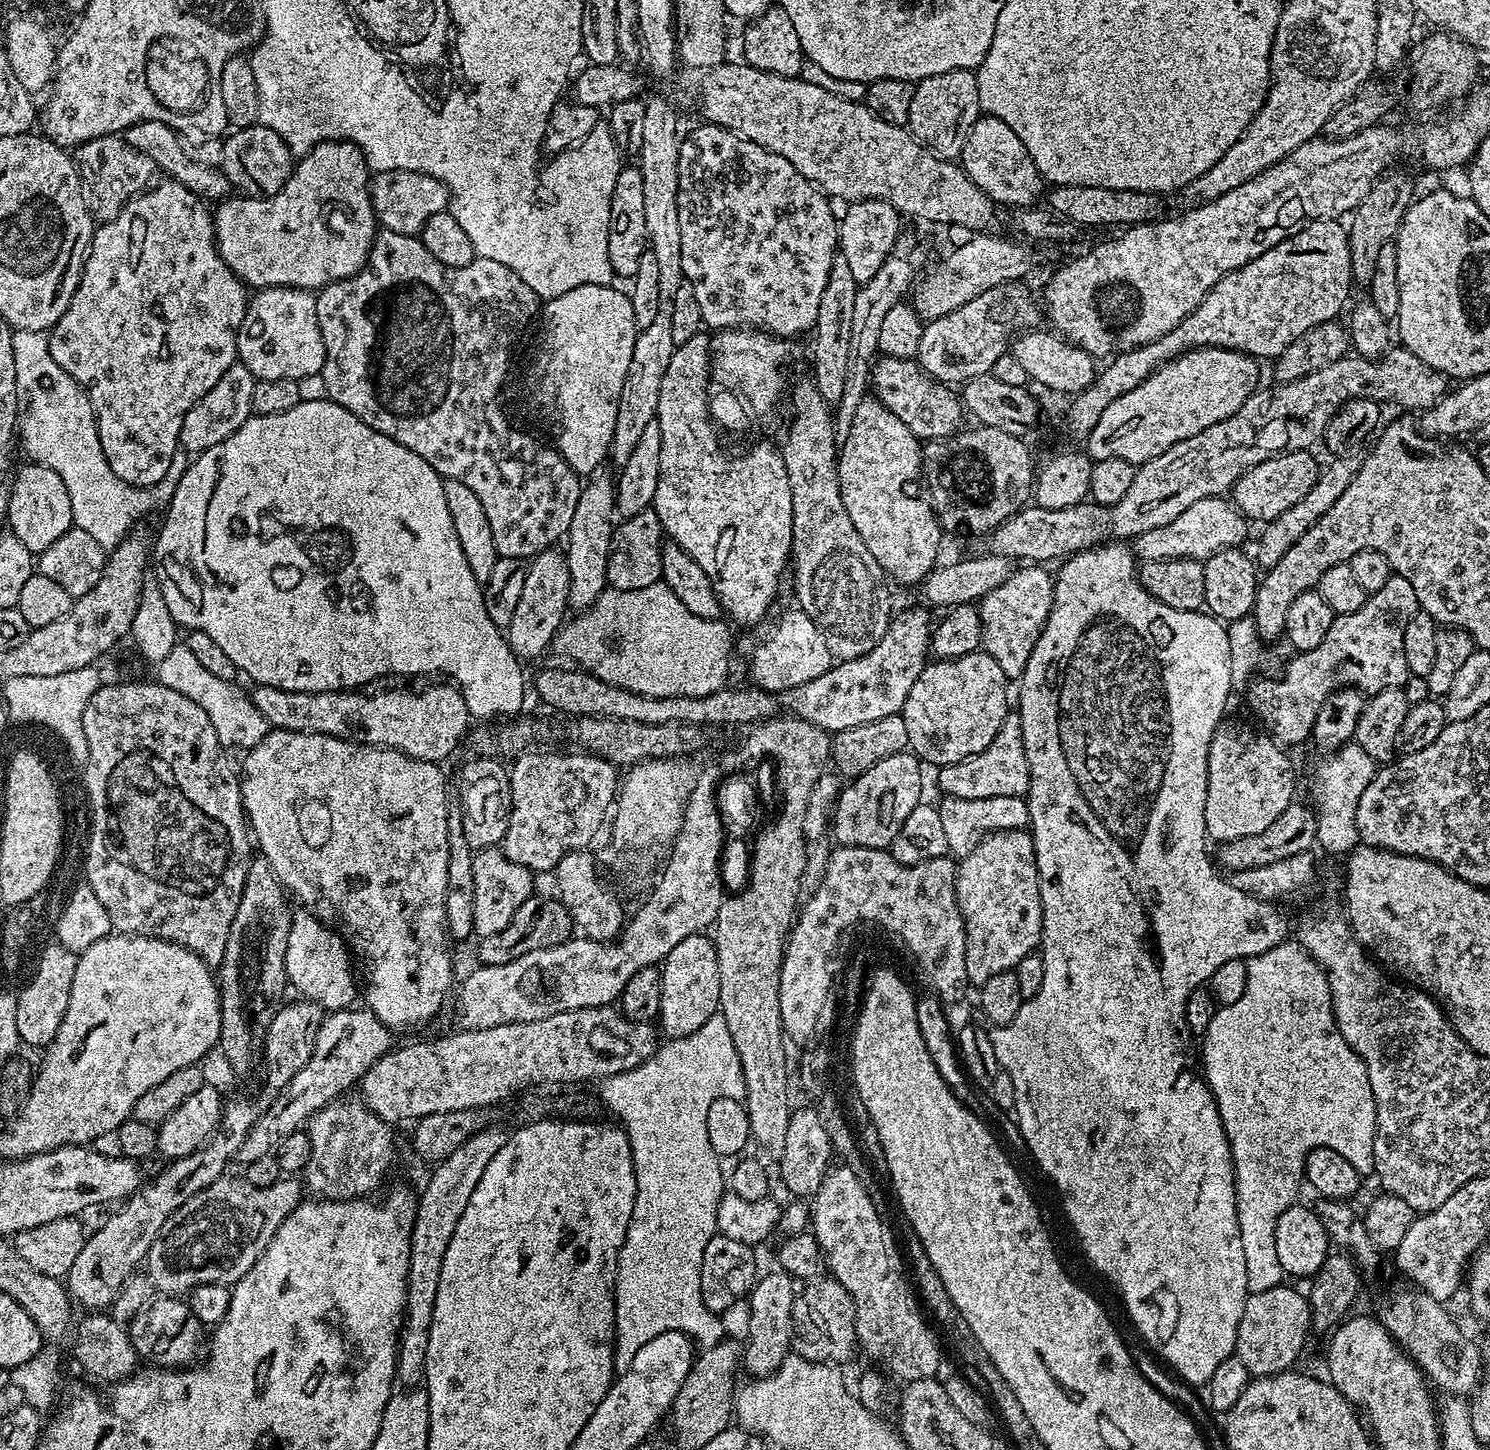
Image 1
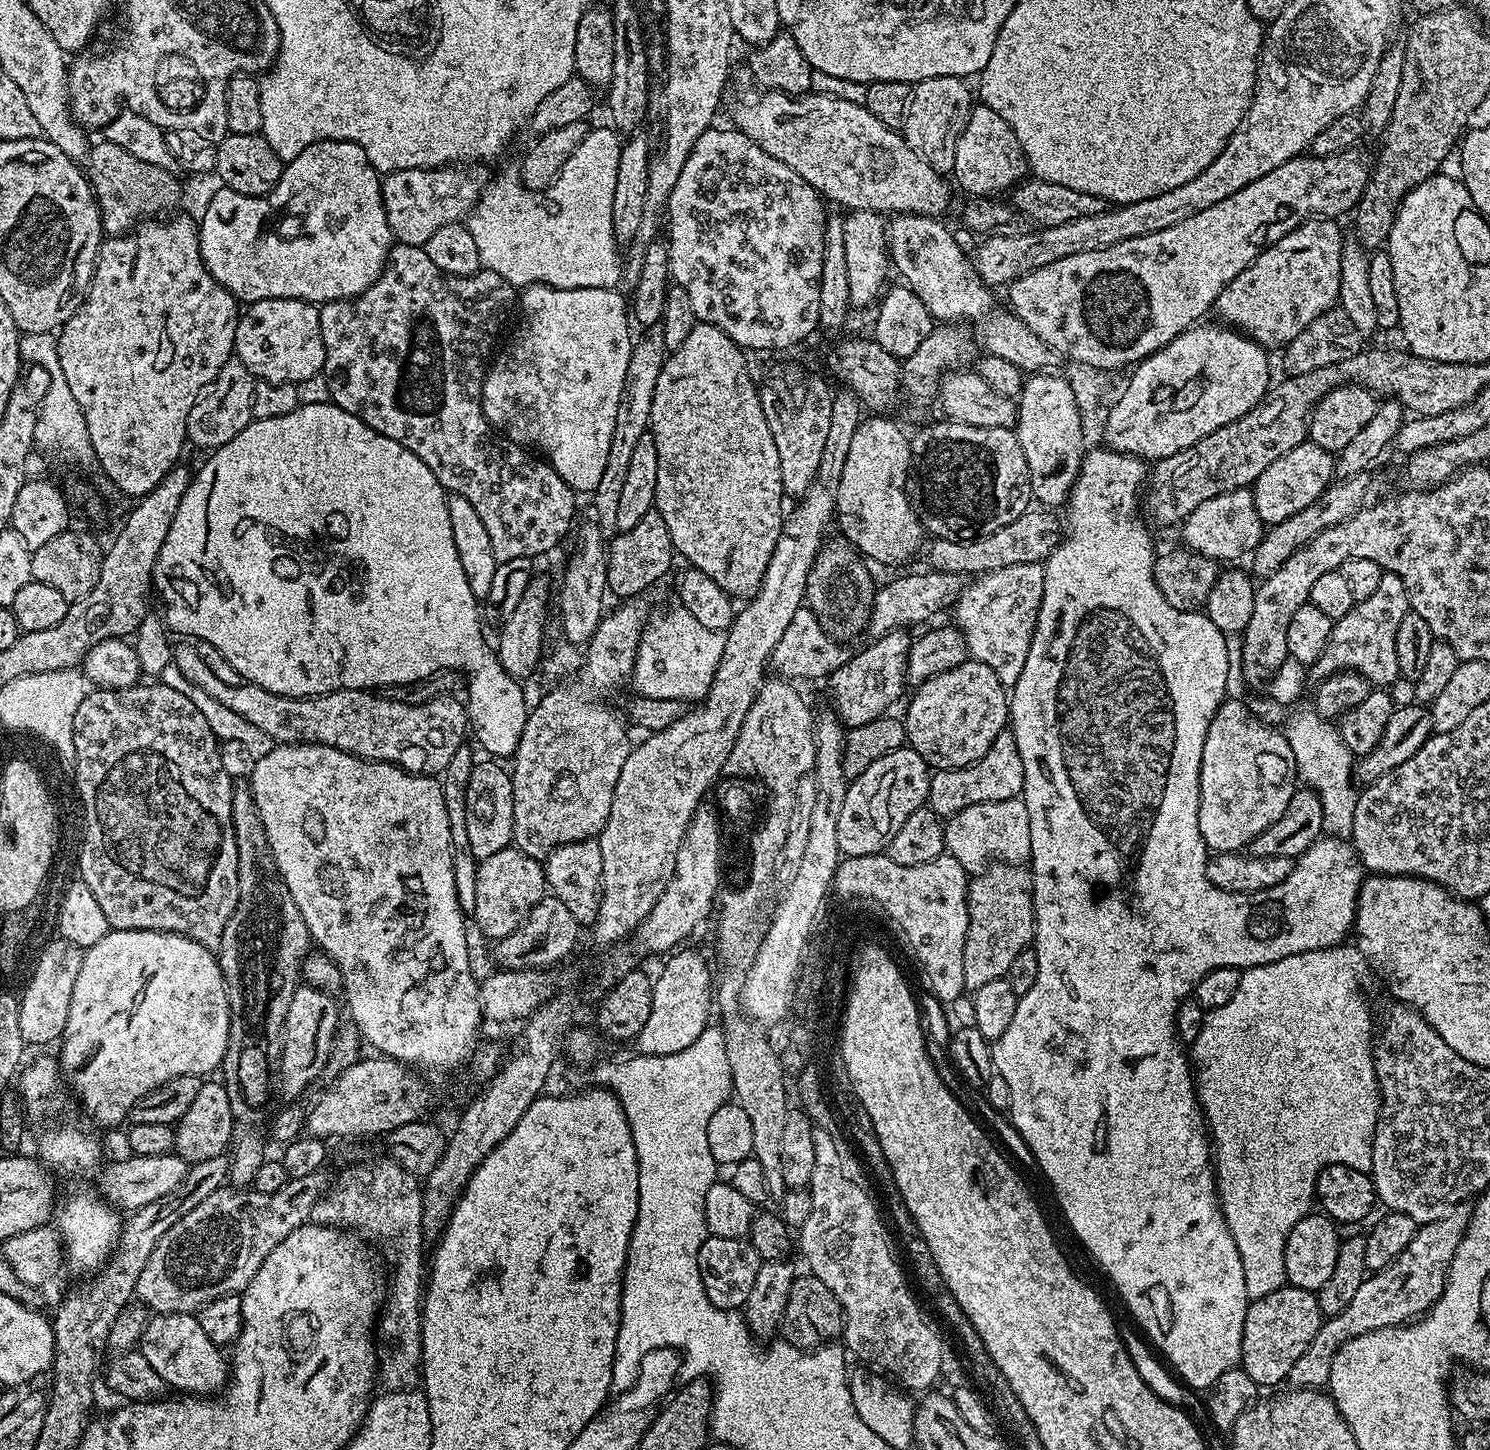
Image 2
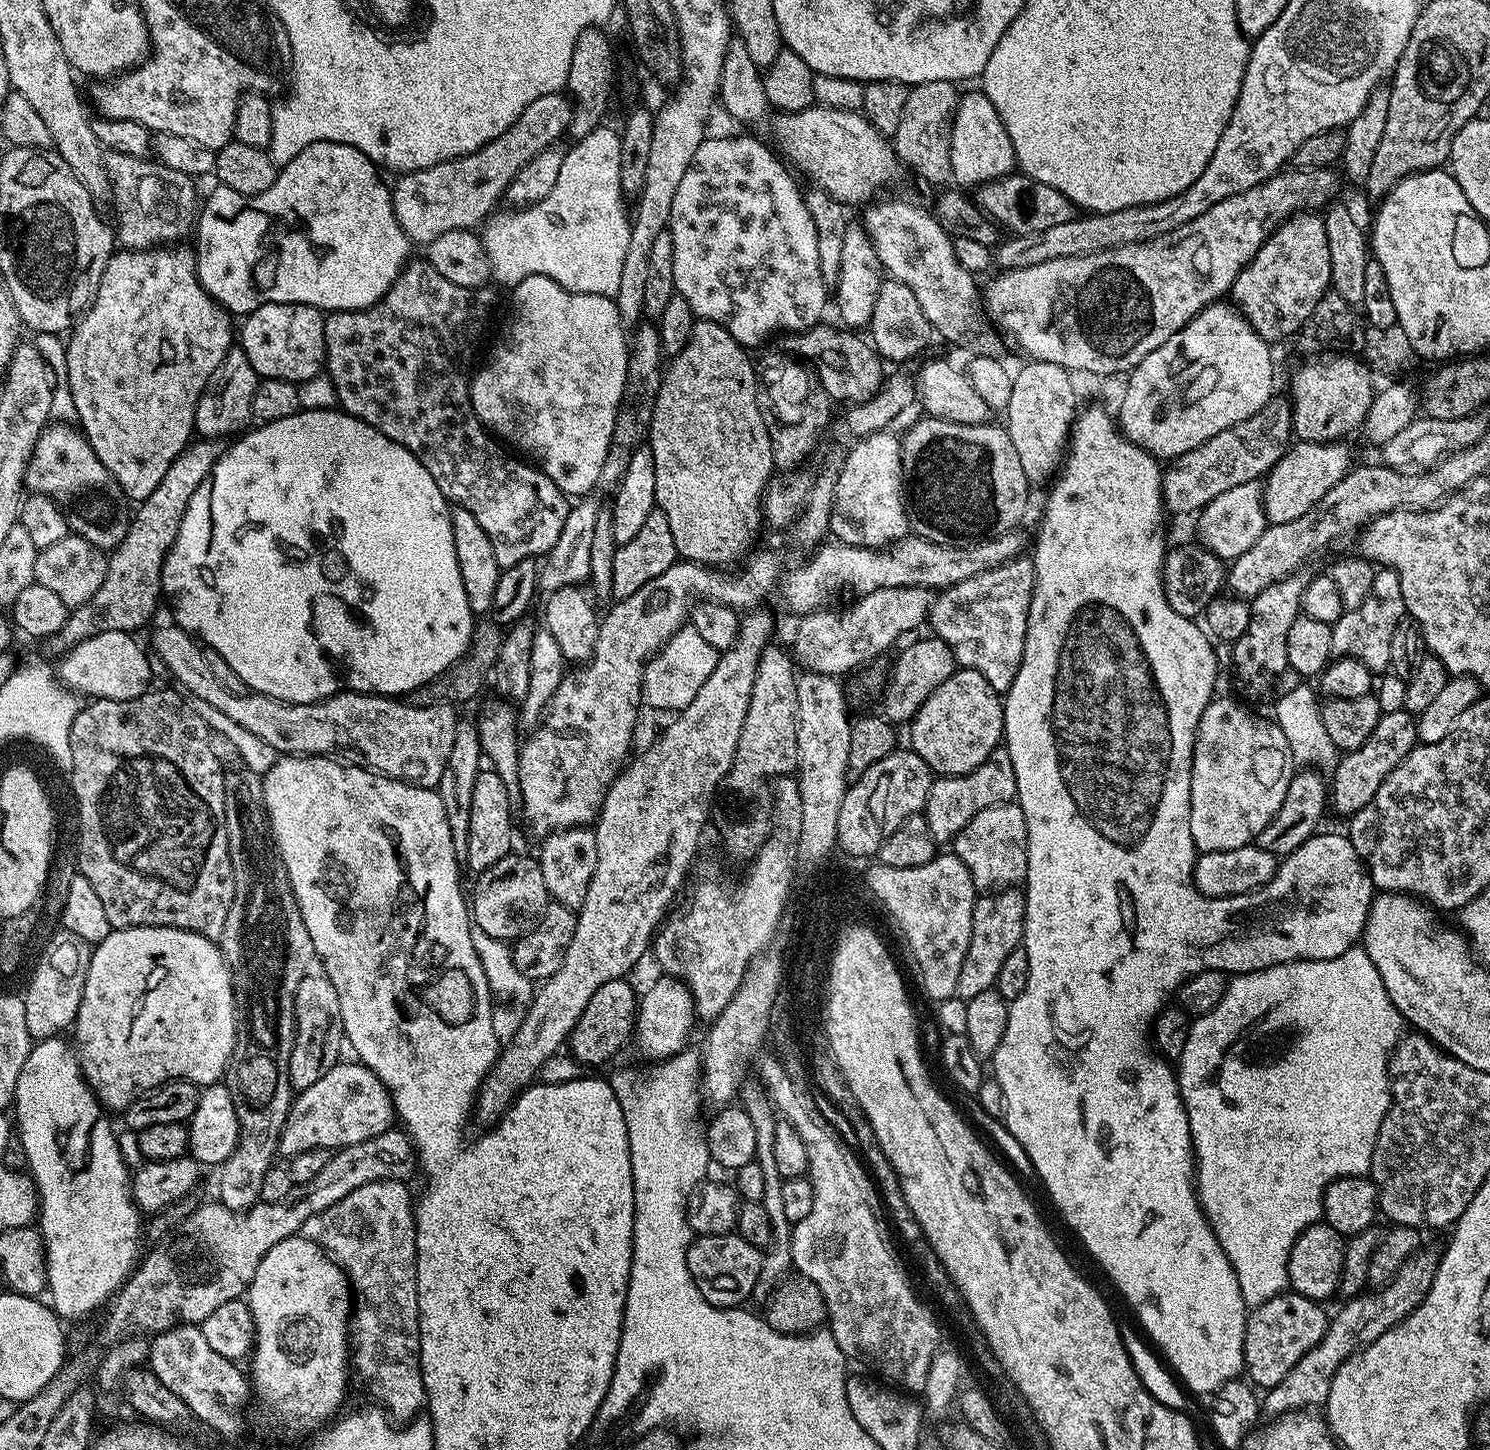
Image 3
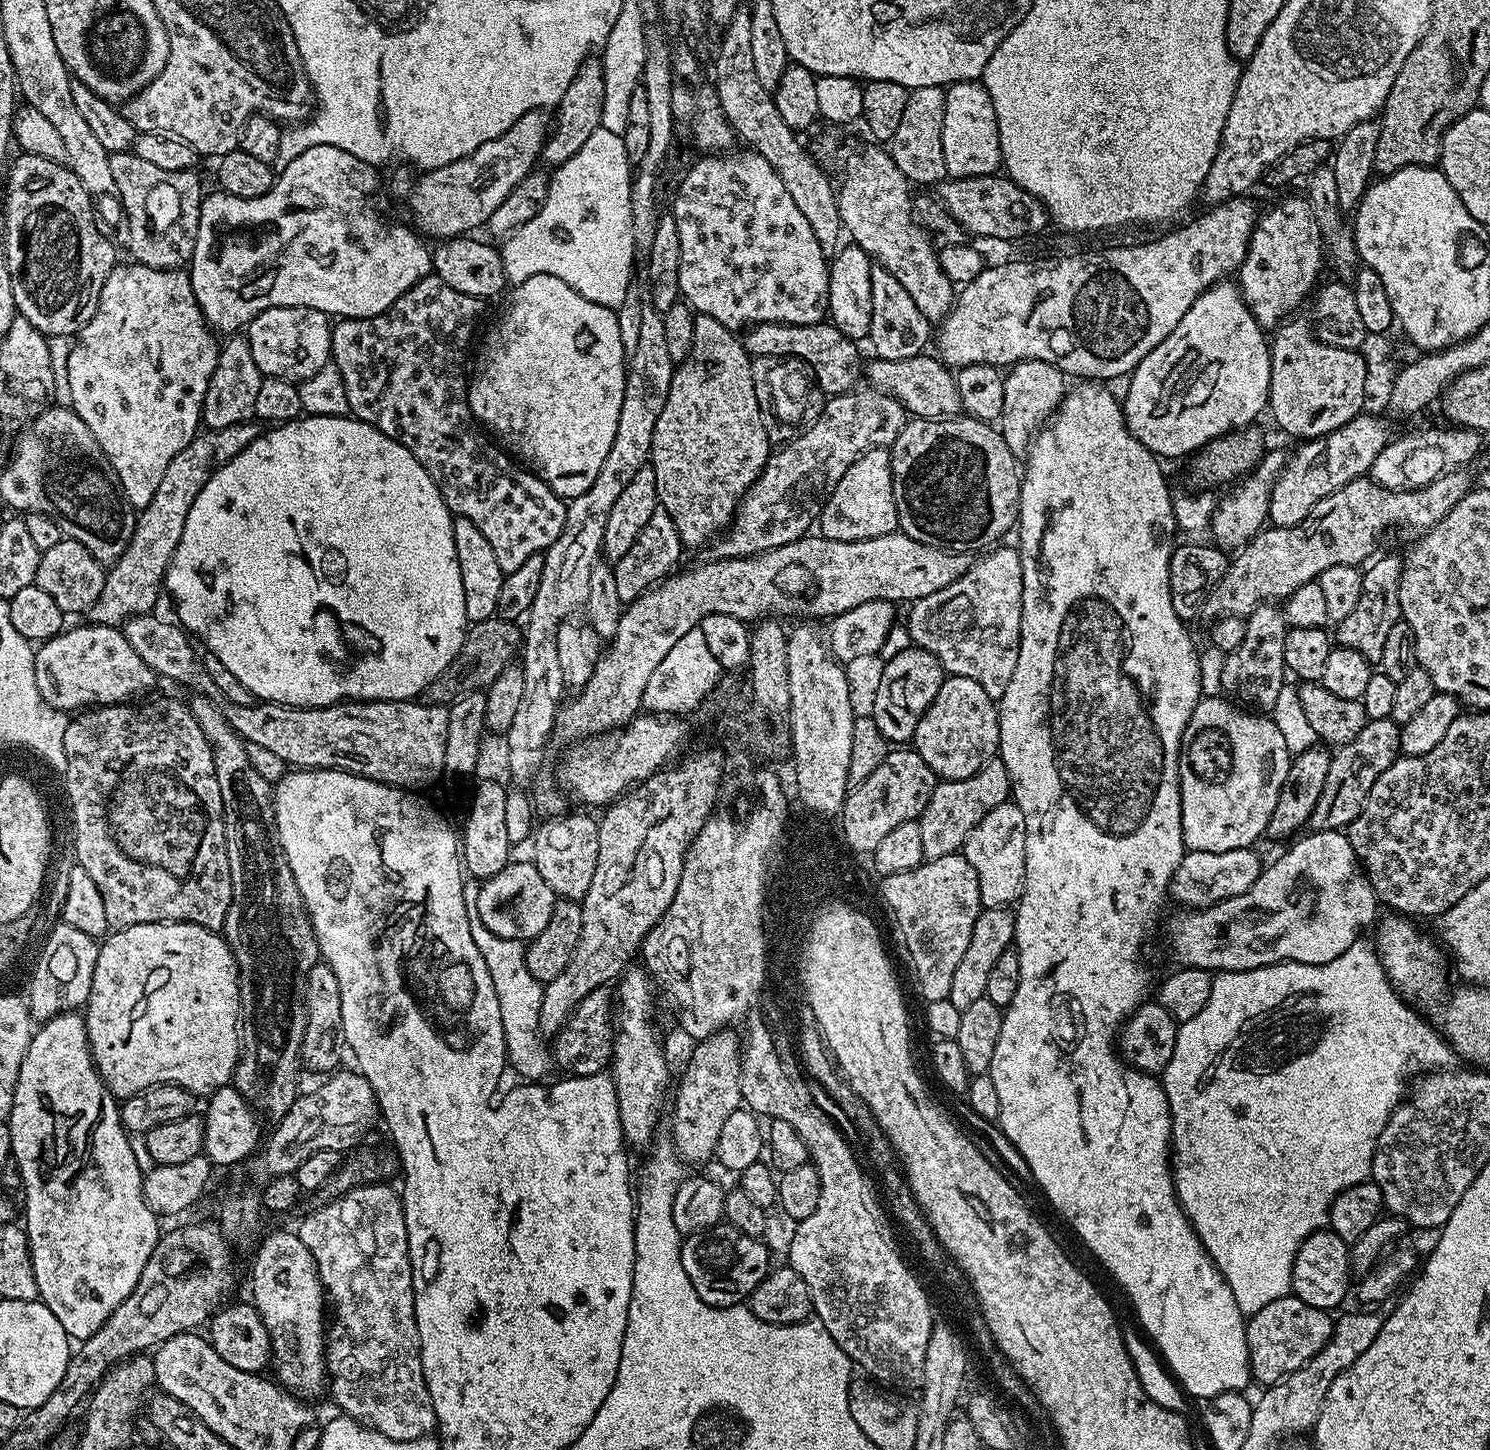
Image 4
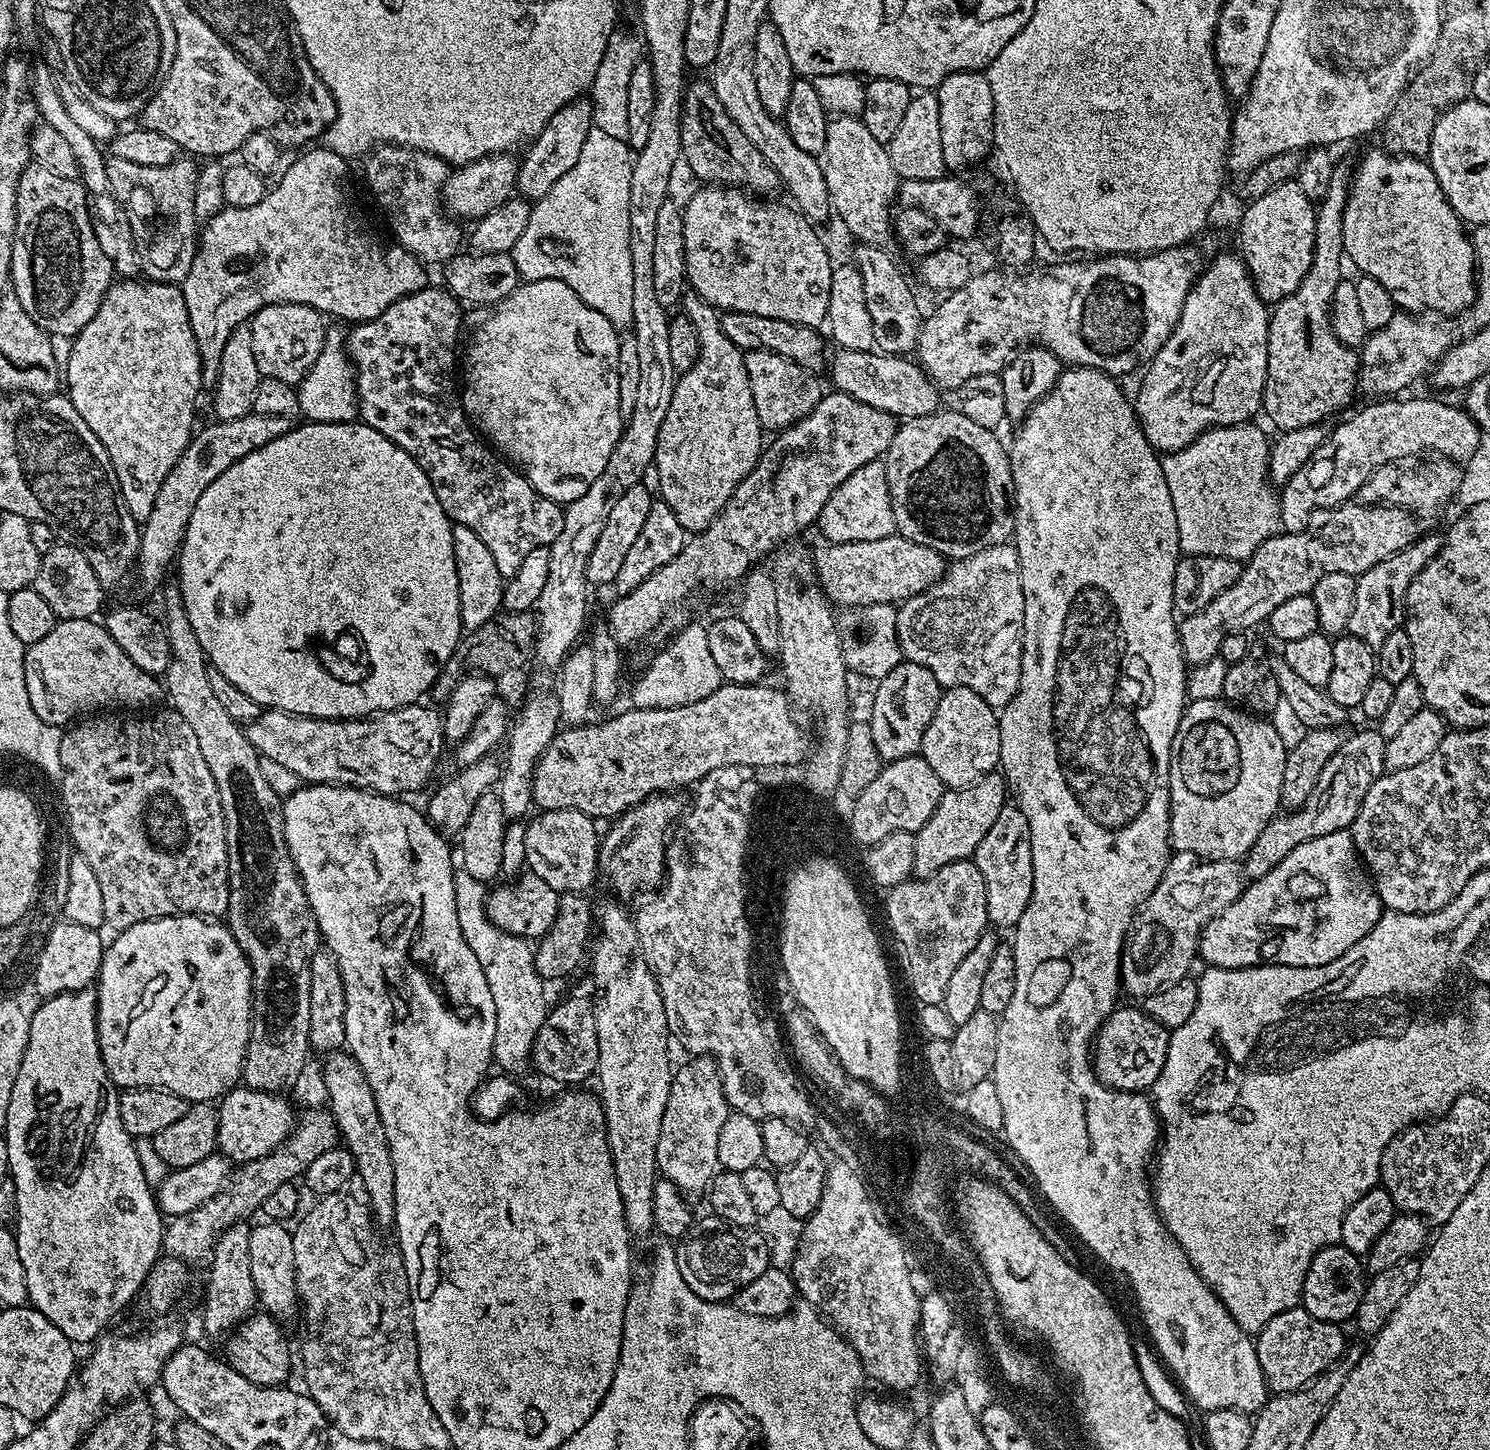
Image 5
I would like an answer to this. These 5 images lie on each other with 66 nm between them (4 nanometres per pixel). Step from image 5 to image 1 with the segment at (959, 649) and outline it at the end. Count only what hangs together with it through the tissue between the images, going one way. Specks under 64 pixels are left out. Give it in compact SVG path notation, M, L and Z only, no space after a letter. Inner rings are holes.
M1020 566L1002 586L979 601L980 625L984 627L983 651L989 652L1009 678L1023 677L1026 662L1042 634L1054 602L1054 576L1044 566Z

